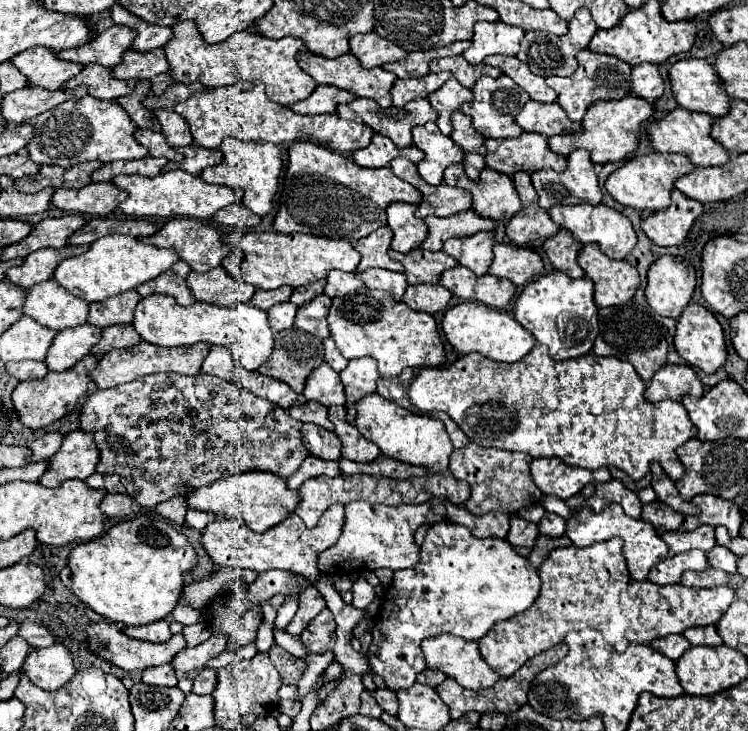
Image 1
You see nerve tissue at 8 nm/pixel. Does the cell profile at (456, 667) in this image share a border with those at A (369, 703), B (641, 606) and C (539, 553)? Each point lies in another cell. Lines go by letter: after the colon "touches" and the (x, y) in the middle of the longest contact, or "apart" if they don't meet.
A: apart
B: touches (485, 661)
C: apart

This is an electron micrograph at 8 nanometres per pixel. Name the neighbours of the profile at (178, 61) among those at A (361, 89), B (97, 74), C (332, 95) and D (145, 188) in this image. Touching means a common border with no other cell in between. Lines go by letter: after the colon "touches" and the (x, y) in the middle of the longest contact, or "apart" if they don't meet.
A: touches (303, 69)
B: apart
C: touches (304, 98)
D: apart

